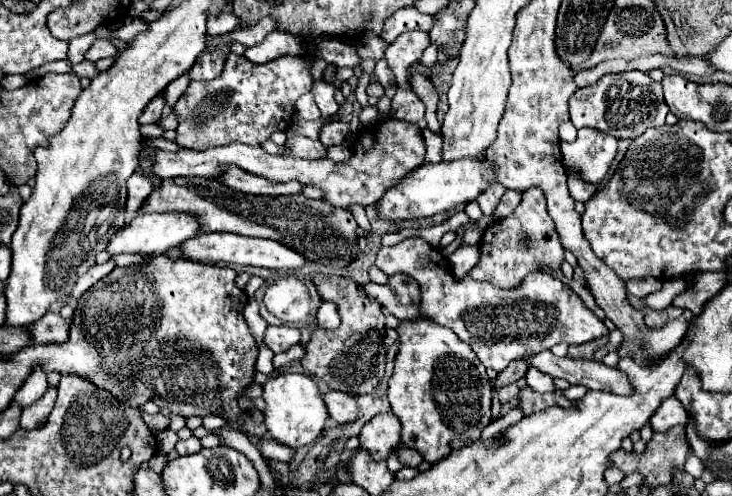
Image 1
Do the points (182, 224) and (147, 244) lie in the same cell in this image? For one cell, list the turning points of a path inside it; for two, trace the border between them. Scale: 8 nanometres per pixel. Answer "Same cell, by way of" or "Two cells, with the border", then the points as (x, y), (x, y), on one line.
Same cell, by way of (165, 239)

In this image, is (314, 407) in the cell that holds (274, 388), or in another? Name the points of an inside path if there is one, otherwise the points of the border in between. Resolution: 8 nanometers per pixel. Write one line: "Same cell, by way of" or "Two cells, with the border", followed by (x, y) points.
Same cell, by way of (292, 406)

